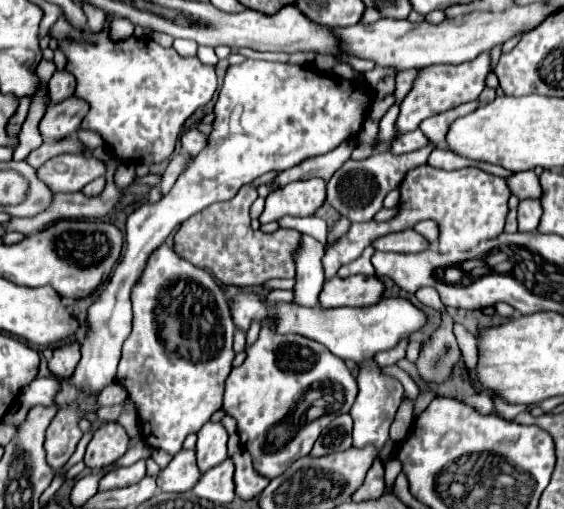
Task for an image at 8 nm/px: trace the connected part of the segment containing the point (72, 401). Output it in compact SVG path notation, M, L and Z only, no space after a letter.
M68 378L60 380L60 390L54 396L54 404L58 406L58 412L46 430L44 448L48 464L58 470L68 462L82 438L78 424L86 416L86 410L100 410L100 406L96 394L80 394Z

